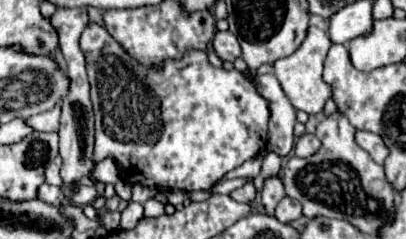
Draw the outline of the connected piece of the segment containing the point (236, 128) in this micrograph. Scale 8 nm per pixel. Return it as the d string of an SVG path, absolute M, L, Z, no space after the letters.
M92 23L84 29L84 35L80 37L80 47L86 55L86 69L88 69L88 81L90 81L90 99L92 99L92 105L94 105L94 115L96 115L96 143L94 143L94 155L92 155L92 161L94 163L100 163L102 159L110 157L114 159L120 169L122 169L122 175L126 177L128 183L132 185L144 185L144 187L158 187L158 191L172 191L172 189L180 189L180 191L198 191L198 189L210 189L214 183L218 183L228 171L240 167L244 161L248 159L254 159L266 145L268 141L268 121L270 121L270 103L268 99L264 99L256 85L252 83L252 79L248 79L244 73L236 71L236 69L216 69L210 65L208 57L204 51L196 51L196 49L190 49L184 53L182 59L166 59L160 63L160 69L158 65L152 65L152 67L144 67L140 65L138 61L134 61L134 57L130 57L122 47L120 43L116 43L112 39L112 35Z

